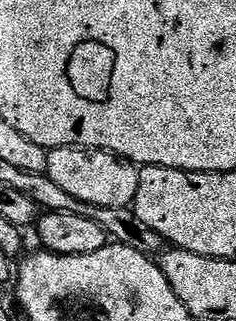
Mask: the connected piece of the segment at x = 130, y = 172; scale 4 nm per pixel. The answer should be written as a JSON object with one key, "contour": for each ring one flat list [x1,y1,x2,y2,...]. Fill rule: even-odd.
{"contour":[[62,146,47,152,47,175,69,196,101,208,131,206,137,196,140,167,134,162,108,154,106,150,88,150,81,146]]}

